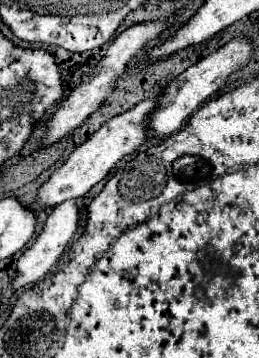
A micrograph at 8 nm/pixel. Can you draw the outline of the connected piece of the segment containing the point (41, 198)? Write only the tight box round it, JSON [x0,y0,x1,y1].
[36,99,156,209]

